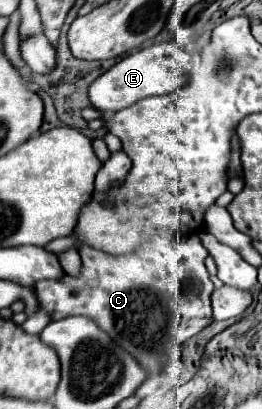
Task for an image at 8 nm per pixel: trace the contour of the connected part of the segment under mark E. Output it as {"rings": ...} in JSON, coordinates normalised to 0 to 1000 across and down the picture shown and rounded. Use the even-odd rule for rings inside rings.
{"rings":[[[622,100],[622,105],[531,120],[469,139],[416,174],[370,188],[340,213],[340,242],[363,267],[439,276],[477,262],[500,262],[531,242],[553,242],[576,232],[660,227],[683,208],[706,208],[721,198],[729,174],[737,174],[729,134],[706,120],[691,120],[668,100]],[[637,164],[683,164],[683,188],[637,188]]]}

